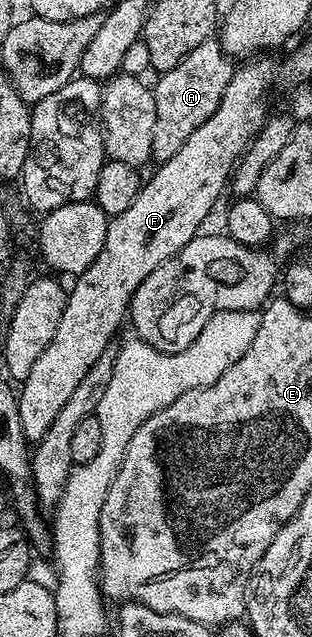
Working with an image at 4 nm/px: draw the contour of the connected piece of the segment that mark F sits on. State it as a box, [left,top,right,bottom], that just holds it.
[17,56,276,444]

